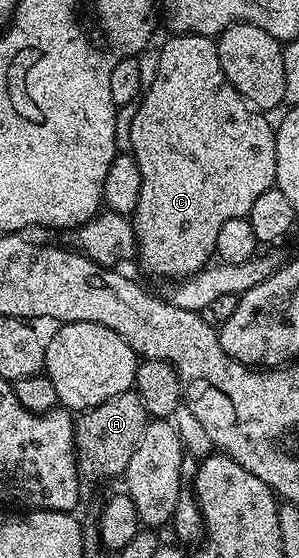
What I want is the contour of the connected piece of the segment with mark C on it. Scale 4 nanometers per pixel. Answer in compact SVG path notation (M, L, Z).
M175 34L170 37L164 48L158 49L159 61L157 62L157 74L153 78L153 86L149 86L142 93L138 101L136 116L133 118L131 128L130 155L134 156L137 166L141 170L141 198L137 201L137 210L133 213L133 227L135 230L135 246L137 249L137 261L151 276L164 276L170 282L180 278L192 276L212 263L217 246L217 234L229 218L247 218L253 208L253 202L261 194L275 187L275 167L277 166L277 154L275 153L275 128L267 121L266 115L260 114L252 108L243 95L237 91L225 78L219 61L219 45L212 37L193 36L190 34Z

